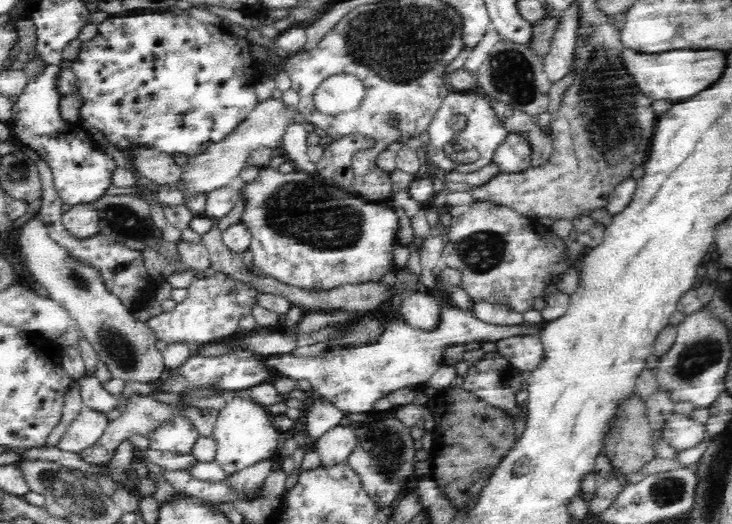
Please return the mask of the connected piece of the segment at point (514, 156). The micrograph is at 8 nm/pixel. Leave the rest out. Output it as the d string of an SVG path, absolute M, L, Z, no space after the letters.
M509 132L506 140L495 150L493 162L499 166L502 173L524 172L533 166L528 141L520 135Z

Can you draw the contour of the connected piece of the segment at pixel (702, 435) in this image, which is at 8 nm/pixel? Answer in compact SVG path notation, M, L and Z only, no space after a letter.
M674 413L664 421L662 440L674 448L676 453L688 450L708 438L705 425L696 423L690 415Z

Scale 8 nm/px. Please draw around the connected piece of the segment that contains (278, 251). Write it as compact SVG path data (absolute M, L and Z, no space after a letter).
M270 166L260 170L258 180L244 188L244 196L243 226L252 235L248 249L253 253L254 267L266 276L306 290L332 290L344 284L381 282L388 272L394 271L392 250L399 244L395 242L398 215L392 206L368 202L350 190L328 185L315 173L294 170L280 174Z

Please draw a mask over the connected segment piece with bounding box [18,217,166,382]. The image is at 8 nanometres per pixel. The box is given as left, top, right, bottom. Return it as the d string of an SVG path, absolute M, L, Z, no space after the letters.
M30 217L18 234L19 243L21 244L20 256L22 262L26 264L28 272L32 274L32 278L42 284L48 290L48 296L59 302L73 318L74 324L80 328L79 335L88 342L92 343L94 350L97 352L98 361L104 362L106 368L110 370L113 378L120 378L123 381L136 382L152 382L158 380L164 372L165 362L163 361L163 353L160 353L154 346L157 342L150 328L146 323L139 321L128 307L124 307L120 299L105 290L97 272L91 270L90 266L83 266L80 262L75 262L70 258L66 250L58 246L50 235L44 222L38 217Z

